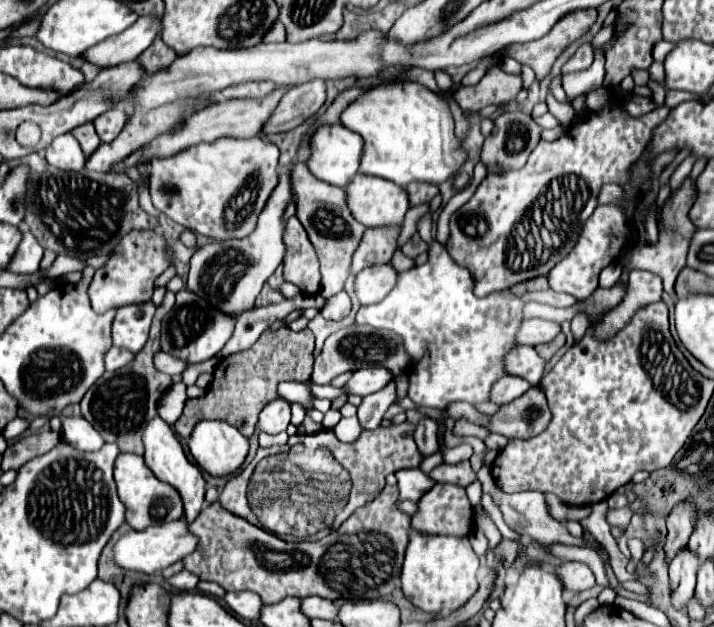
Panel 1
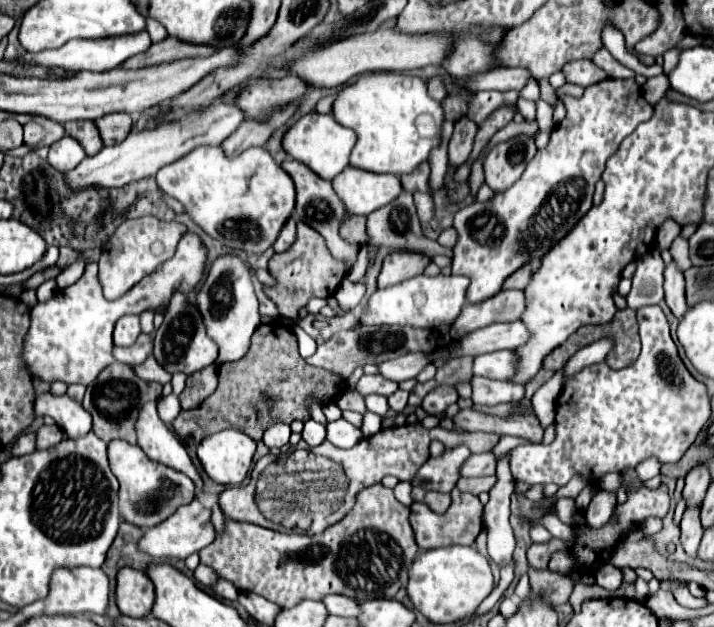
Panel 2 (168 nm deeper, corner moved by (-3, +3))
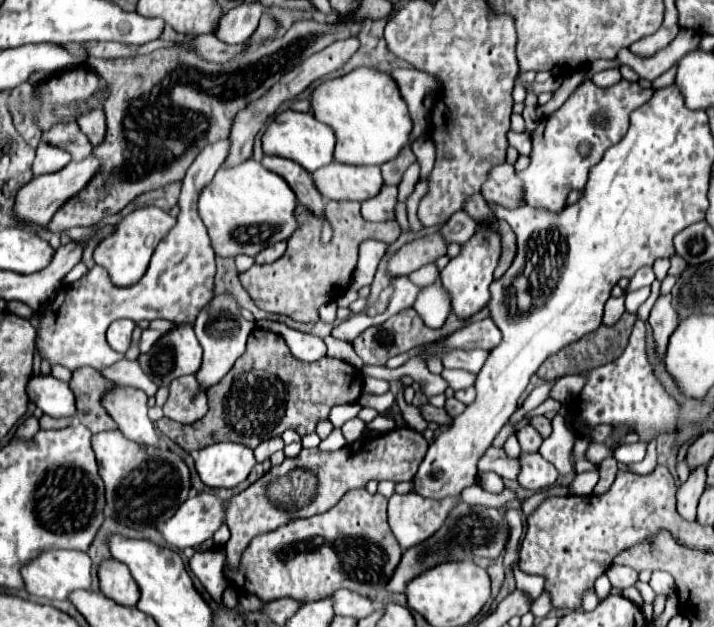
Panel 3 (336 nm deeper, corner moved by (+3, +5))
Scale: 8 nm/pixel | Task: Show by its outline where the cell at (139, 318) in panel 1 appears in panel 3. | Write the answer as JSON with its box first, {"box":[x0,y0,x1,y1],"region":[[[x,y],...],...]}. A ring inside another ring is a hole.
{"box":[106,319,136,353],"region":[[[118,319],[114,321],[108,331],[106,331],[106,341],[108,345],[118,351],[118,353],[126,353],[128,347],[130,347],[130,337],[132,337],[132,331],[134,331],[136,323],[130,321],[130,319]]]}

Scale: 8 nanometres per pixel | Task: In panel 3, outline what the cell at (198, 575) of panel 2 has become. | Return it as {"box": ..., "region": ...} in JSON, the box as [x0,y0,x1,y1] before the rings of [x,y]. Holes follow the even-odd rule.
{"box":[190,549,226,603],"region":[[[218,549],[206,553],[194,553],[194,557],[190,559],[190,569],[202,581],[202,585],[216,603],[222,603],[222,591],[226,589],[224,561],[226,561],[224,553]]]}

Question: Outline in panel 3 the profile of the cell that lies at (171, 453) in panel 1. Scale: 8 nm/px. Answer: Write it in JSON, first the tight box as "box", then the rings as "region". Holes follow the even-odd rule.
{"box":[102,387,158,445],"region":[[[112,387],[102,397],[102,407],[114,419],[118,429],[142,445],[158,445],[154,423],[148,419],[148,397],[140,389]]]}

